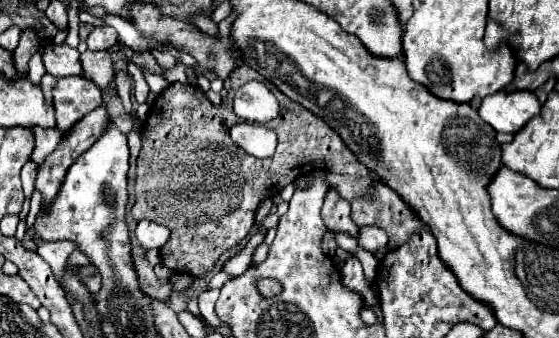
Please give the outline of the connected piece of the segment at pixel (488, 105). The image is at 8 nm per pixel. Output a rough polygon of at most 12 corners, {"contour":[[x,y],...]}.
{"contour":[[532,91],[484,97],[480,117],[500,133],[518,133],[540,113]]}

